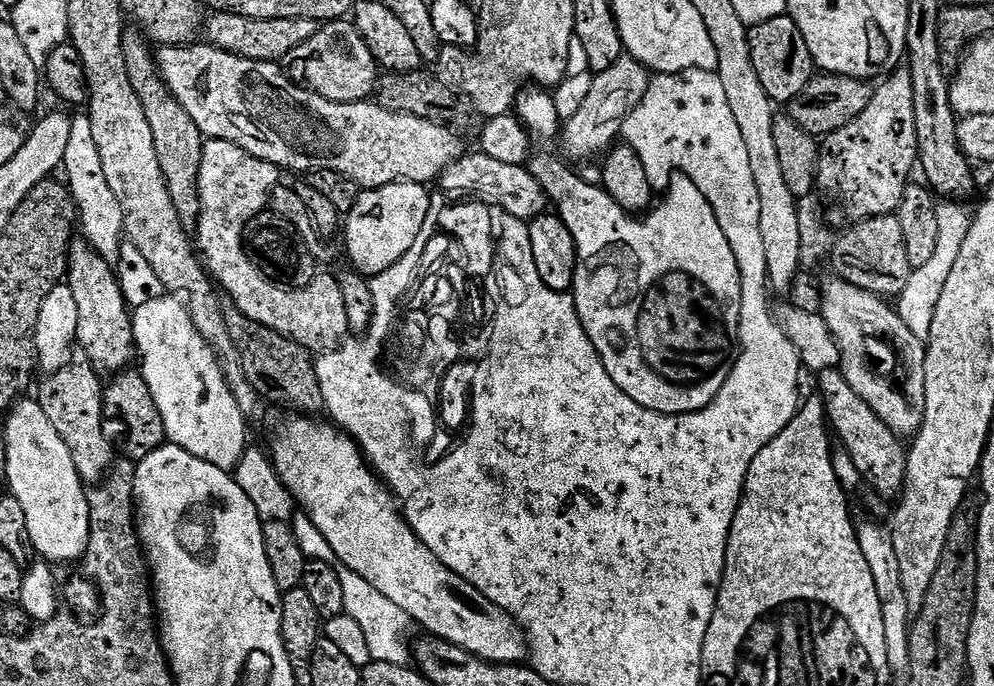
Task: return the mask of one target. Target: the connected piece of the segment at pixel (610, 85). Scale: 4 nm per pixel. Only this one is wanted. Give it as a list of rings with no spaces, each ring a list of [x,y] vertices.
[[[627,54],[618,58],[614,66],[610,66],[610,70],[595,73],[592,77],[593,85],[590,94],[584,99],[582,106],[575,111],[574,116],[563,121],[562,141],[564,140],[565,152],[563,155],[565,157],[592,156],[595,152],[603,153],[611,148],[621,131],[624,119],[644,97],[649,79],[649,69]]]

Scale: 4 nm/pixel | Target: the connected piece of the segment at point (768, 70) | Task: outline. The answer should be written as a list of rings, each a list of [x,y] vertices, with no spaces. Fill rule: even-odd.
[[[785,14],[778,18],[770,18],[761,24],[753,24],[748,29],[748,45],[750,46],[750,62],[754,62],[754,70],[758,73],[758,82],[762,82],[762,90],[777,105],[787,105],[794,99],[814,75],[814,65],[810,49],[806,47],[806,38],[802,38],[802,30]]]

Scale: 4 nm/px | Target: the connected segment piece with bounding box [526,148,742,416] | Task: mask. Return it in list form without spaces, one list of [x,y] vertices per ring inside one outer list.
[[[540,148],[537,152],[535,149],[531,153],[526,167],[534,174],[538,186],[542,186],[549,201],[560,207],[558,209],[560,221],[568,227],[576,243],[576,277],[572,283],[570,295],[576,304],[576,313],[594,350],[598,350],[602,366],[606,366],[606,374],[610,374],[610,378],[614,378],[614,386],[618,386],[618,390],[622,390],[627,396],[634,398],[634,402],[638,402],[638,406],[646,406],[646,410],[654,410],[671,416],[702,410],[716,397],[718,390],[722,390],[726,378],[732,372],[734,357],[738,352],[740,311],[742,310],[740,267],[735,261],[734,250],[731,249],[730,242],[726,240],[726,234],[722,234],[722,226],[718,226],[718,218],[714,214],[710,202],[706,202],[702,190],[698,190],[698,186],[694,186],[694,182],[690,182],[690,178],[686,178],[686,174],[673,172],[672,177],[668,180],[668,189],[662,194],[661,200],[664,201],[660,205],[657,203],[651,211],[641,216],[629,214],[626,210],[622,210],[622,206],[618,206],[618,202],[614,202],[614,198],[610,198],[610,194],[606,194],[606,190],[599,183],[591,184],[590,181],[583,180],[576,172],[564,172],[563,162],[565,163],[565,161],[559,155],[557,156],[548,148]]]

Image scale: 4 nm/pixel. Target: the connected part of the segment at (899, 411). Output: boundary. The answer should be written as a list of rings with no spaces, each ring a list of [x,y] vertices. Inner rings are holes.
[[[839,278],[824,280],[820,298],[819,315],[823,316],[830,334],[835,338],[840,351],[839,369],[843,372],[846,382],[854,386],[858,398],[890,426],[890,430],[901,438],[915,437],[916,431],[922,426],[922,418],[926,412],[926,344],[910,334],[906,322],[896,313],[895,307],[887,299],[881,298],[854,286]]]

